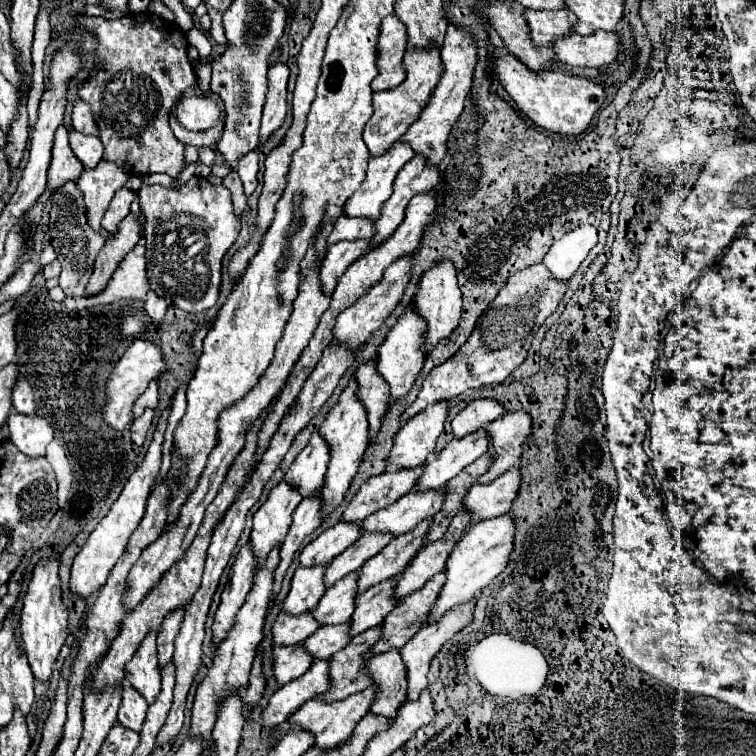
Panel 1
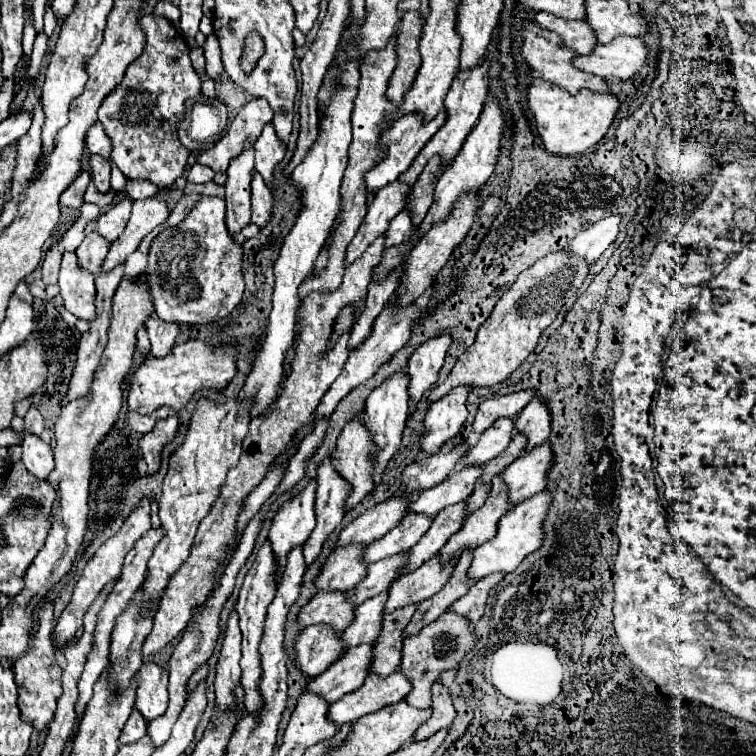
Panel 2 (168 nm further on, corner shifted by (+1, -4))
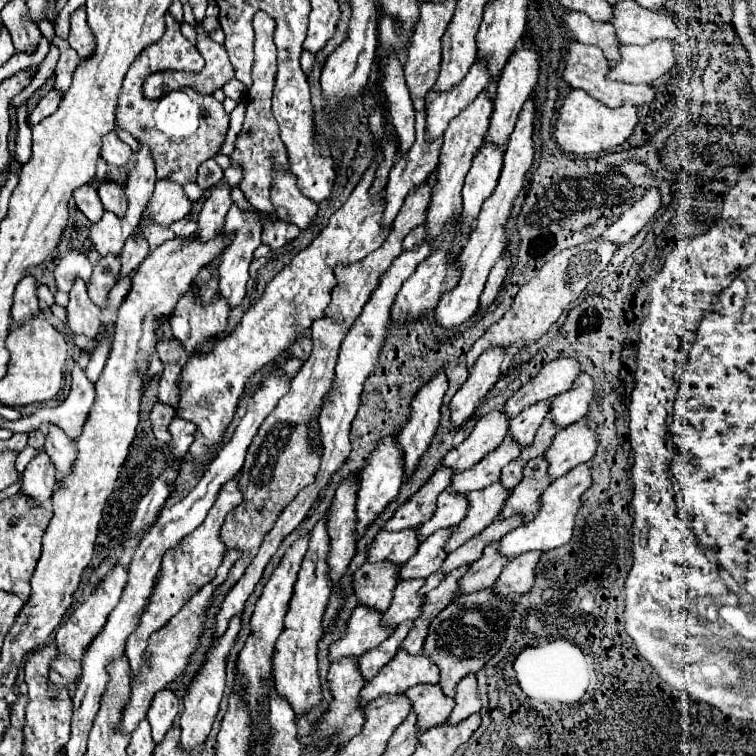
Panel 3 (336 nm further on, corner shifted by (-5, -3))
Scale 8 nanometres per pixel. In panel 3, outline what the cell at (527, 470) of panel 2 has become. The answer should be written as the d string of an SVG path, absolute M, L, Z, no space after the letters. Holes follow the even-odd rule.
M587 419L557 431L551 447L543 453L549 463L551 481L565 475L569 469L587 463L595 455L597 435L587 427Z

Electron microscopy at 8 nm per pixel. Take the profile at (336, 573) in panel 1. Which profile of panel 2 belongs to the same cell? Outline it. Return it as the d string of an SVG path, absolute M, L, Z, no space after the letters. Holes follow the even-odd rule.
M409 514L407 518L401 520L399 526L389 530L383 538L369 544L365 548L363 560L367 564L373 564L373 562L389 558L397 552L405 552L405 550L413 548L421 540L421 536L429 530L431 522L433 522L433 518L429 518L427 514Z

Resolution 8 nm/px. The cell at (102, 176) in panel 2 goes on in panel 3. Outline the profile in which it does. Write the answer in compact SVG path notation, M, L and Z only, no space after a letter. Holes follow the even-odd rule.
M113 179L105 181L101 187L99 187L99 197L101 197L101 203L107 211L113 211L115 215L121 215L125 213L127 209L127 199L125 199L125 187Z

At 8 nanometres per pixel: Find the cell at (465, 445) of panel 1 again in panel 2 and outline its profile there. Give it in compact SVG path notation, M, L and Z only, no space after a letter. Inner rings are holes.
M499 418L489 430L485 430L467 450L465 464L485 464L501 454L515 432L515 418Z

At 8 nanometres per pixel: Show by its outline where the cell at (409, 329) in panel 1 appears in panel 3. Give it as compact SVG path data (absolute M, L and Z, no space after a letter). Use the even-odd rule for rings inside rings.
M385 435L375 445L373 453L369 455L367 465L361 471L361 483L357 493L357 539L365 533L367 525L387 507L389 501L393 501L399 493L399 487L403 483L403 451L399 447L397 435Z

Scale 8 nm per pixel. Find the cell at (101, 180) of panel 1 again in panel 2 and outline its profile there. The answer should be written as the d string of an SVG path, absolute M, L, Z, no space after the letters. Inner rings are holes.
M93 232L85 236L81 246L77 248L77 262L81 268L89 270L91 274L101 274L101 264L107 256L107 250L109 250L109 242Z

